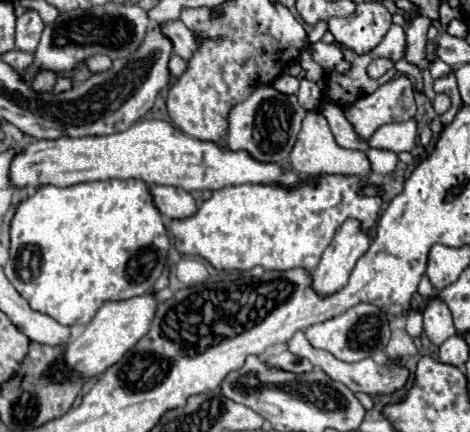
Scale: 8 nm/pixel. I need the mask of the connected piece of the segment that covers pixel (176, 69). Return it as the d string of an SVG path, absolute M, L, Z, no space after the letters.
M172 55L172 61L170 61L170 73L172 73L174 77L182 77L186 69L188 69L188 61L184 61L184 59L178 57L178 55Z

